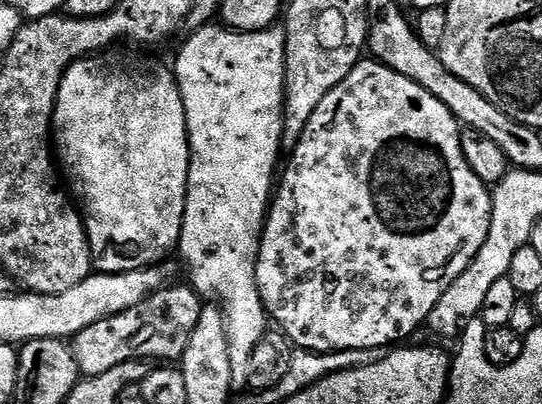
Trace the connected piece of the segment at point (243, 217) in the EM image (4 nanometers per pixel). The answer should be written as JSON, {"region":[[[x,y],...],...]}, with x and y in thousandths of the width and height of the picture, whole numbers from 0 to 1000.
{"region":[[[386,59],[360,79],[349,82],[347,89],[347,106],[334,119],[332,136],[325,144],[325,163],[321,161],[325,205],[332,220],[332,235],[339,250],[339,275],[343,277],[347,364],[354,379],[354,403],[347,428],[347,483],[343,485],[343,515],[339,517],[339,552],[336,554],[336,574],[328,601],[328,629],[339,636],[341,653],[347,656],[349,668],[354,673],[351,698],[362,725],[378,740],[397,743],[411,757],[415,787],[421,795],[428,950],[430,958],[450,960],[458,955],[461,881],[469,881],[469,861],[476,861],[476,847],[483,842],[483,832],[498,807],[498,780],[487,765],[483,733],[476,723],[476,703],[472,700],[472,636],[480,621],[480,582],[487,574],[487,552],[494,537],[494,512],[506,488],[506,443],[513,431],[509,399],[515,396],[517,381],[520,384],[520,354],[524,347],[524,79],[522,72],[504,69],[483,79],[446,84],[439,74],[424,74],[406,59]]]}

